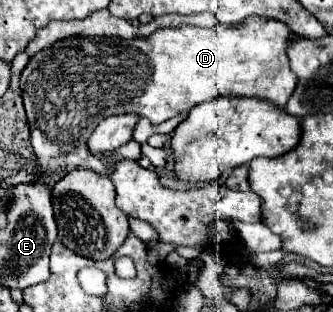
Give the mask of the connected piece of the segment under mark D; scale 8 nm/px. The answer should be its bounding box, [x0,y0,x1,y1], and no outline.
[20,16,298,178]

